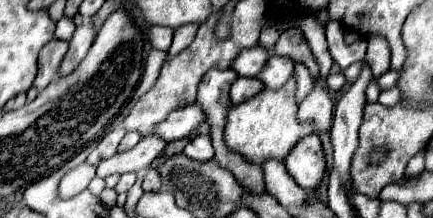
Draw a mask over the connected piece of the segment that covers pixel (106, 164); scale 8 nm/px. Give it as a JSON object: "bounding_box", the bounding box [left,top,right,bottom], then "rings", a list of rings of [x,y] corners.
{"bounding_box":[97,136,165,178],"rings":[[[145,136],[133,150],[127,152],[117,152],[115,156],[103,160],[97,166],[97,176],[105,178],[109,174],[125,174],[125,172],[139,172],[147,166],[151,166],[151,162],[163,152],[165,148],[165,140],[157,138],[157,136]]]}

